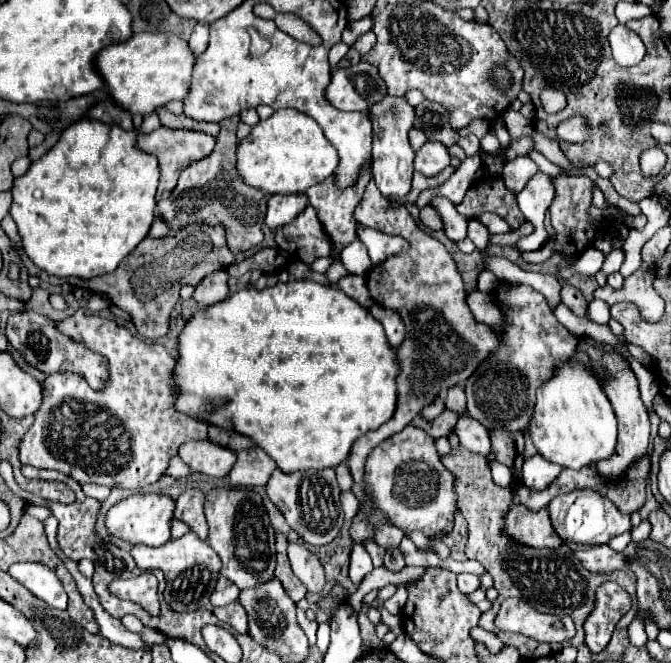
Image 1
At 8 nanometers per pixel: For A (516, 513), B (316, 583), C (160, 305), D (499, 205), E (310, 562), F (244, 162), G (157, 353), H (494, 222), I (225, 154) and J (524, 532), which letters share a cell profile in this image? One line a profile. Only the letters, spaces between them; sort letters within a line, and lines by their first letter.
A J
B E
C
D
F
G
H
I

